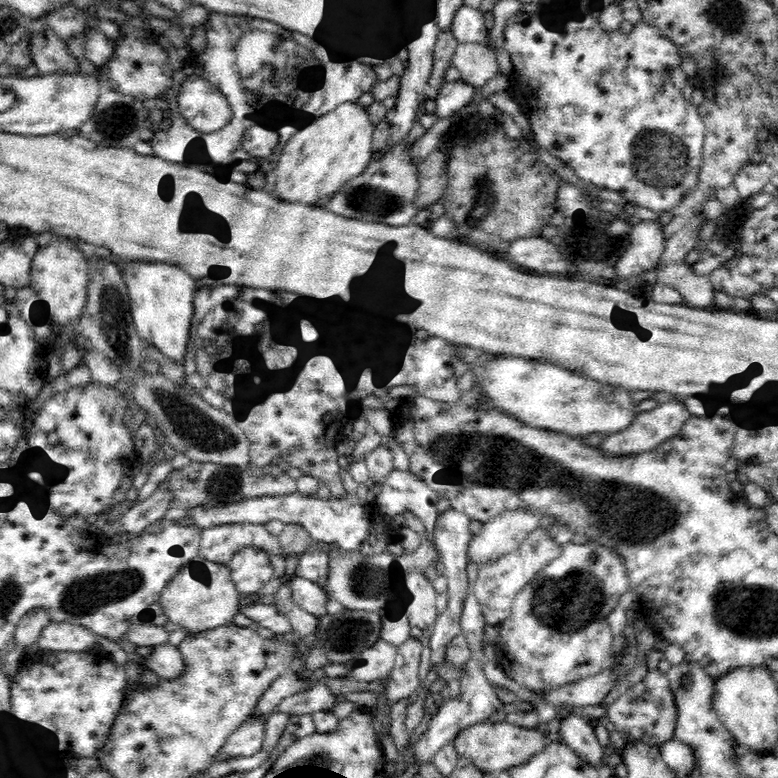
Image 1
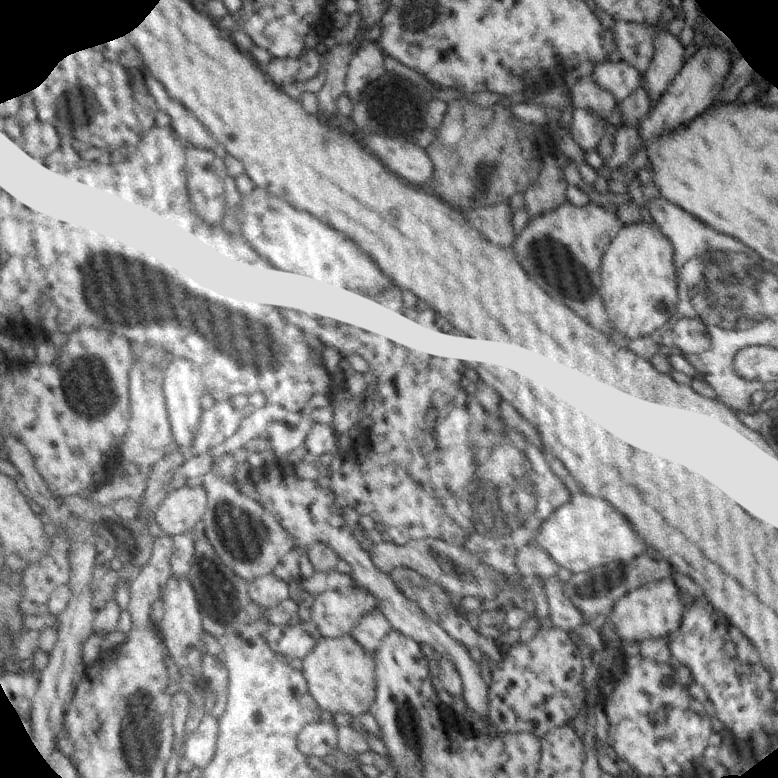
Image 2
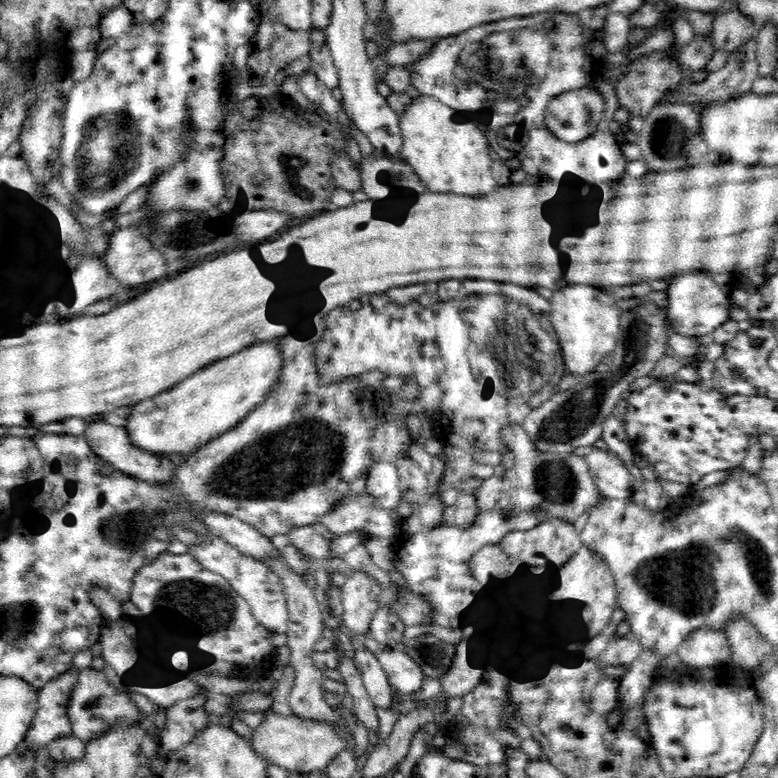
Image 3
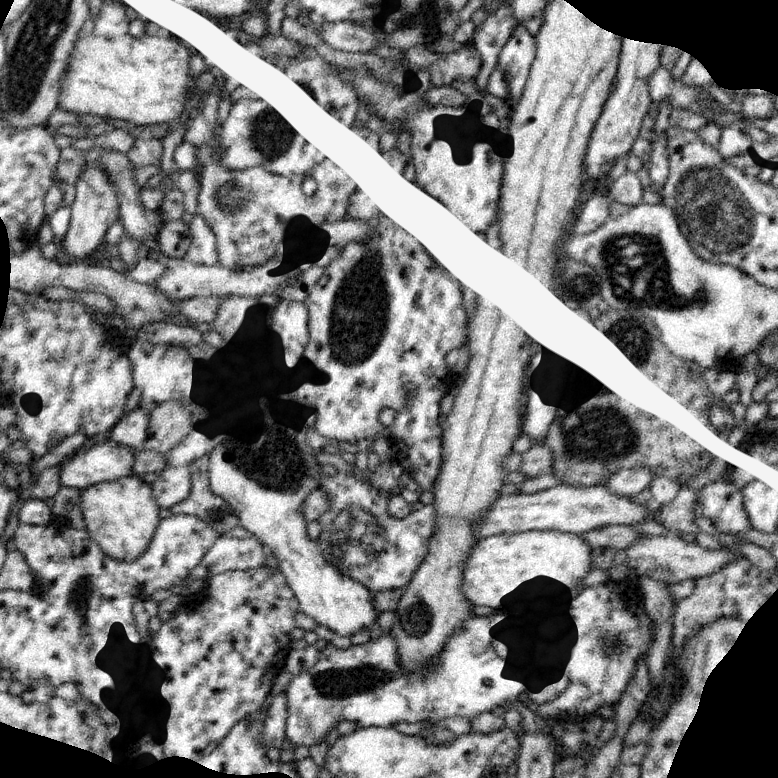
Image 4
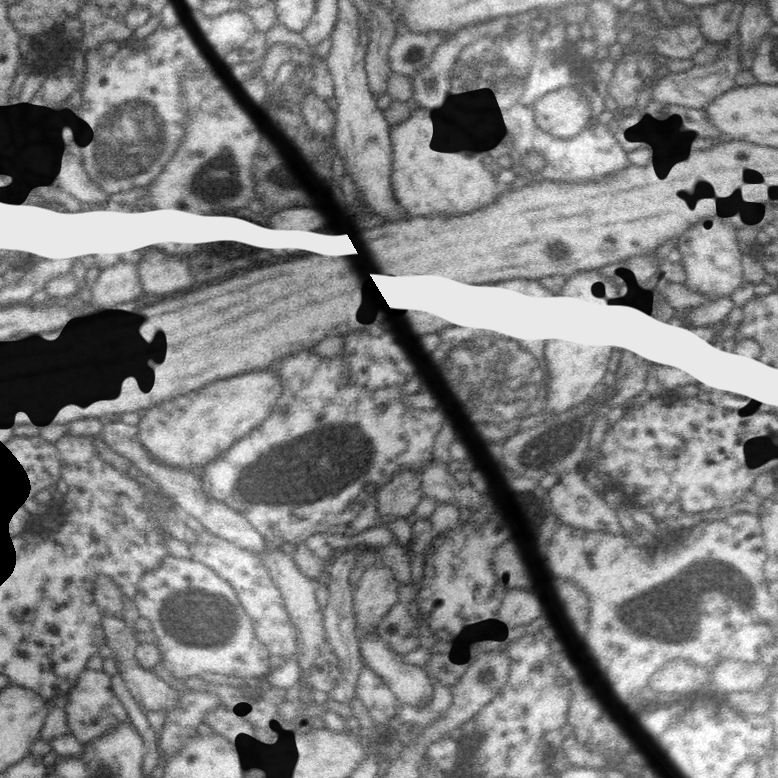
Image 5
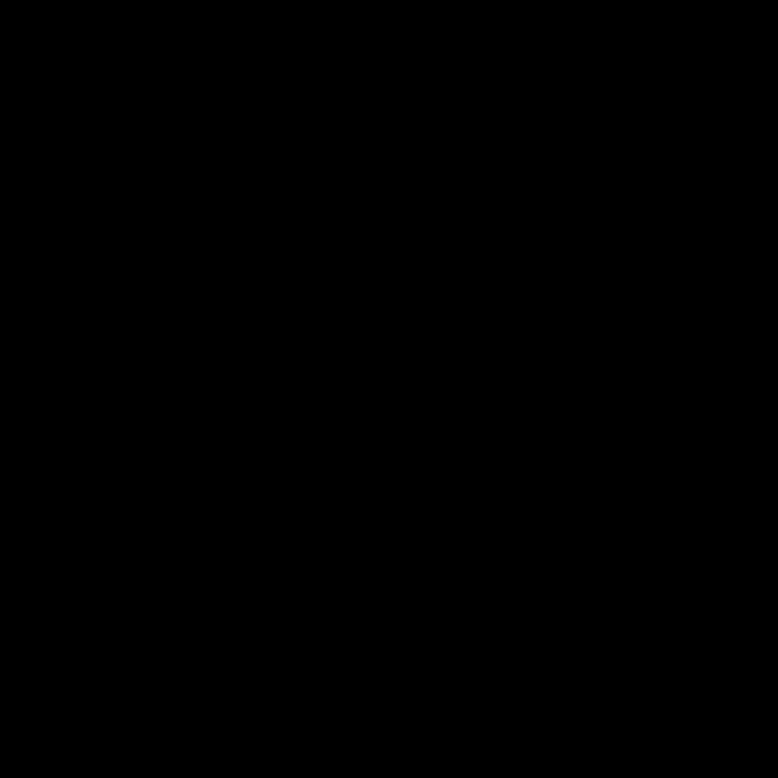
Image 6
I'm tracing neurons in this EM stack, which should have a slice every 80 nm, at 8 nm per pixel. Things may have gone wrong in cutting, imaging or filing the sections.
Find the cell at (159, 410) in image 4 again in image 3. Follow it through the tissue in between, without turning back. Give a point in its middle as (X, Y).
(490, 565)

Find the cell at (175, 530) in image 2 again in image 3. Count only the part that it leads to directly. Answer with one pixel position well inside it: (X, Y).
(359, 602)

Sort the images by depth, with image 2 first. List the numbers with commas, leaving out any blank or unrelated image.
2, 1, 3, 5, 4

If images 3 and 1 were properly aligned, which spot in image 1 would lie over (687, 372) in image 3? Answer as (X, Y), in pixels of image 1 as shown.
(69, 365)

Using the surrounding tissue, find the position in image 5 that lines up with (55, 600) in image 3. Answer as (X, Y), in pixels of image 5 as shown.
(65, 602)

